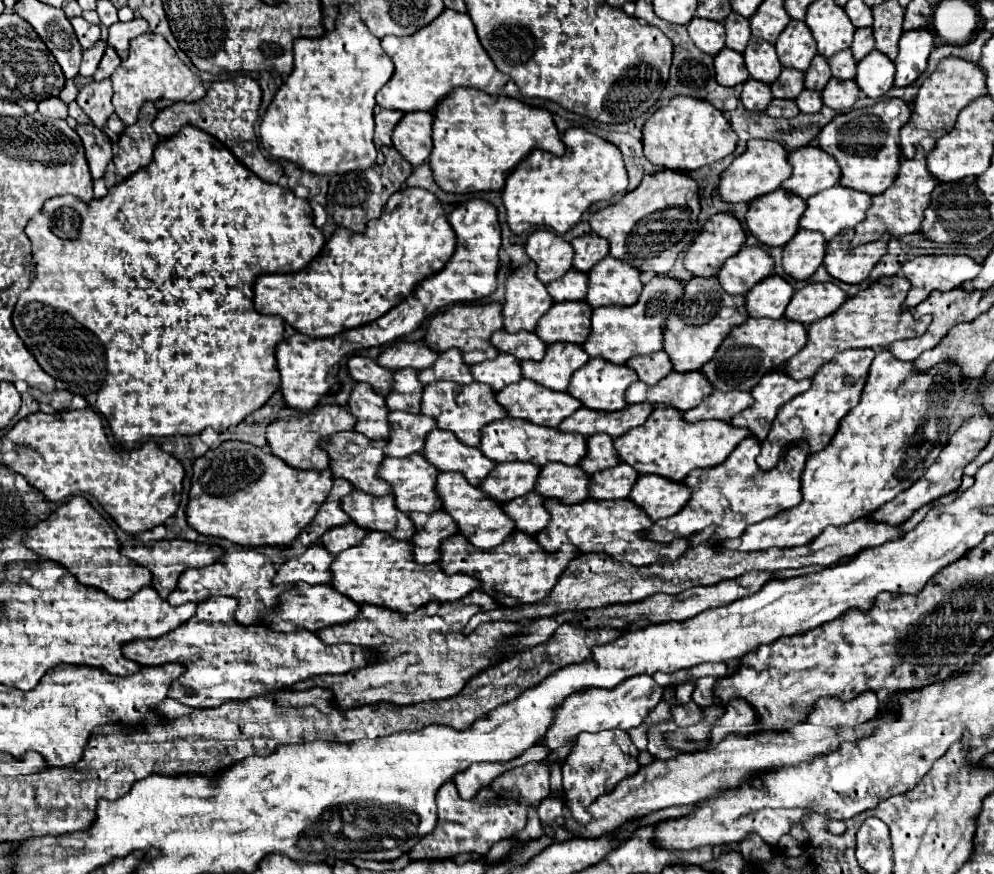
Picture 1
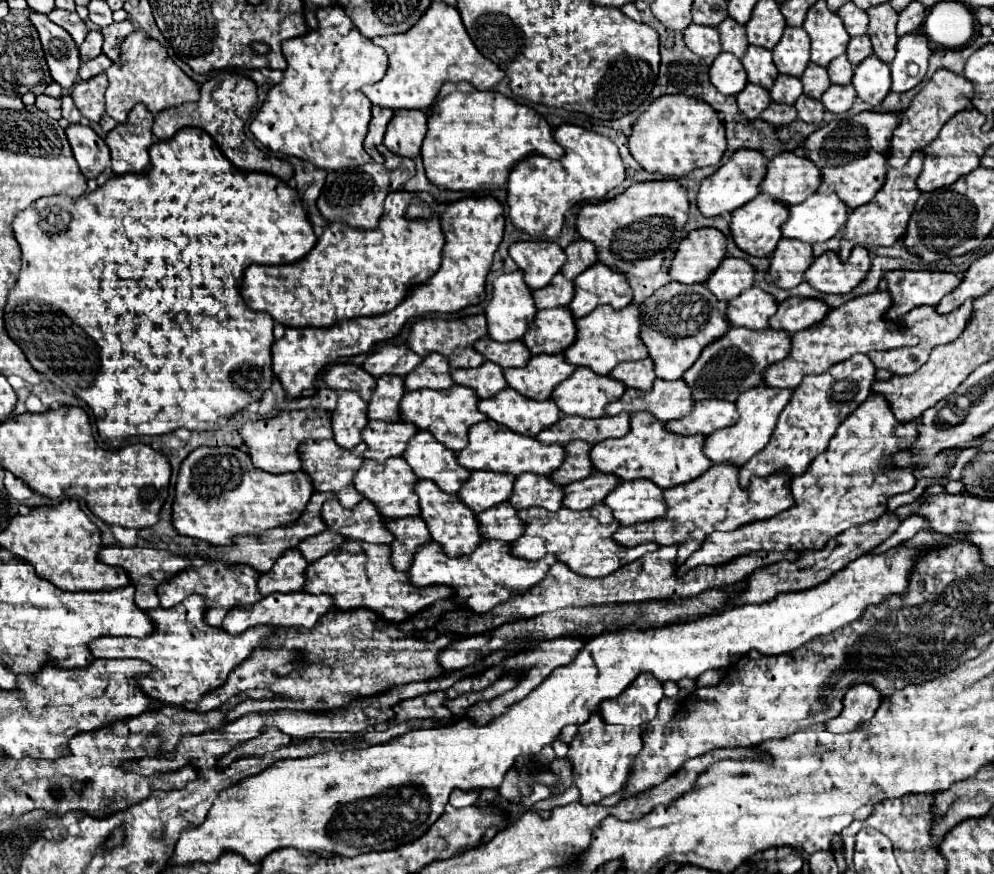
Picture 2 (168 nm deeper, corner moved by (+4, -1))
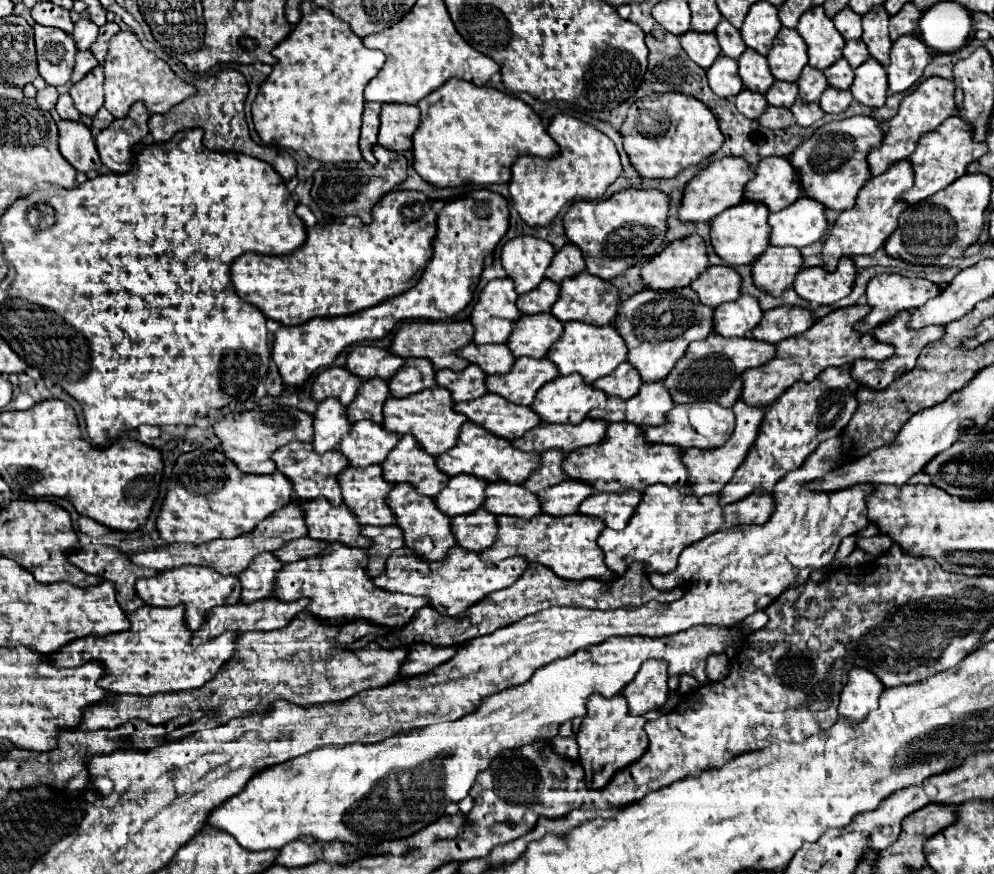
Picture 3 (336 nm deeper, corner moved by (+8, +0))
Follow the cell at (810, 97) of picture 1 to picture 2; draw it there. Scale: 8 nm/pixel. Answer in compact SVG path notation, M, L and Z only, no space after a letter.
M800 95L798 101L794 103L794 107L798 111L798 119L802 119L806 123L822 123L822 119L824 119L824 105L818 99Z

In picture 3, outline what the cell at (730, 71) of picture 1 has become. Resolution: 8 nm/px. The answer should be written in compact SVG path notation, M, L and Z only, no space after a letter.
M718 56L706 74L708 74L710 88L720 98L732 98L742 90L742 80L738 76L738 64L732 58Z

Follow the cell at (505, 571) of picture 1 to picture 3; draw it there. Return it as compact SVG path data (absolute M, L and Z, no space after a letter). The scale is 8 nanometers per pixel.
M458 546L450 548L450 556L446 556L446 560L424 562L412 552L408 552L408 548L400 548L398 552L390 554L390 560L386 560L386 572L382 572L382 576L376 576L372 580L374 584L378 584L378 588L386 588L386 592L426 596L434 610L438 610L442 616L452 618L462 614L466 608L474 606L476 602L480 602L490 592L514 584L514 580L518 580L518 576L526 570L526 566L528 562L520 556L488 564L480 560L480 554L466 552Z

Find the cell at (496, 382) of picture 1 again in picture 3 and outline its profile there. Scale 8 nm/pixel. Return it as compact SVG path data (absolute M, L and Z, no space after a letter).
M470 364L460 372L452 372L452 370L436 372L436 384L448 388L454 402L468 402L484 396L486 394L484 378L486 378L484 372L474 364Z

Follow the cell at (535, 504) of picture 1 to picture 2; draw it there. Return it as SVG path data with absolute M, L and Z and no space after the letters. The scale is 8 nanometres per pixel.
M504 501L502 505L494 505L476 515L482 525L482 535L486 539L500 539L506 543L514 543L526 529L526 523L518 517L518 511Z

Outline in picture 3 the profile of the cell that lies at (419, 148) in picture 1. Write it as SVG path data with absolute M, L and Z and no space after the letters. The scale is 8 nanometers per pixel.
M382 104L378 144L402 152L412 148L412 134L418 128L420 110L408 104Z

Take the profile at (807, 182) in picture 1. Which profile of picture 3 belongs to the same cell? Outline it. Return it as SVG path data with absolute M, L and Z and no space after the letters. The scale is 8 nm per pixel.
M762 158L756 176L746 184L744 200L762 202L770 212L780 212L800 196L800 180L786 158Z

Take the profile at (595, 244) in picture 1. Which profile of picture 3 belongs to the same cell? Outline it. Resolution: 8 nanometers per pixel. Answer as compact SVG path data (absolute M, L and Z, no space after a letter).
M566 244L556 252L550 268L546 270L546 278L556 280L560 284L564 278L574 278L584 270L586 266L584 266L582 250L574 244Z

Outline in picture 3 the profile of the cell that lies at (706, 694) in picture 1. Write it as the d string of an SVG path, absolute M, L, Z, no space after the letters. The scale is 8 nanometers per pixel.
M722 654L722 656L710 656L710 660L706 660L706 674L712 682L716 680L722 680L726 674L728 674L728 656Z

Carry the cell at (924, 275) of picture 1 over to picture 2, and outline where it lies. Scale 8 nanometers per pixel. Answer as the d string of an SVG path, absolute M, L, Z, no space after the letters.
M888 271L888 291L892 293L892 307L888 311L890 321L898 321L910 309L920 305L938 305L940 299L950 293L958 281L958 275L948 271Z

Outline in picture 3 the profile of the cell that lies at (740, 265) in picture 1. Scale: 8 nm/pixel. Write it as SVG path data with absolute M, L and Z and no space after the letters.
M708 266L690 288L698 294L702 304L716 308L724 302L732 302L740 296L740 274L730 266Z

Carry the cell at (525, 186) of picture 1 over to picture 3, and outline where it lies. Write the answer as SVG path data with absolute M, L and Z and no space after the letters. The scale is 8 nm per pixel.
M556 114L548 126L548 134L560 146L558 156L520 156L512 166L512 202L520 218L530 226L548 226L568 200L600 200L622 174L620 156L614 142L594 126L568 114Z

